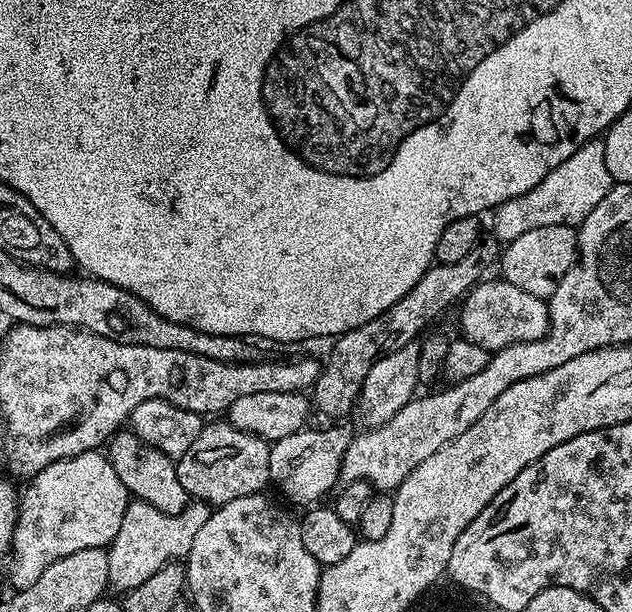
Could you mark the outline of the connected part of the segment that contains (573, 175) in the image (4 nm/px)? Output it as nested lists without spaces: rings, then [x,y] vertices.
[[[595,139],[584,143],[572,155],[568,155],[568,159],[560,163],[560,167],[552,167],[552,171],[548,171],[548,175],[544,175],[544,179],[540,179],[536,187],[532,187],[524,195],[516,195],[516,199],[508,199],[493,210],[493,236],[499,242],[509,243],[536,227],[577,227],[615,184],[612,175],[608,175],[608,163],[604,163],[604,140]]]

